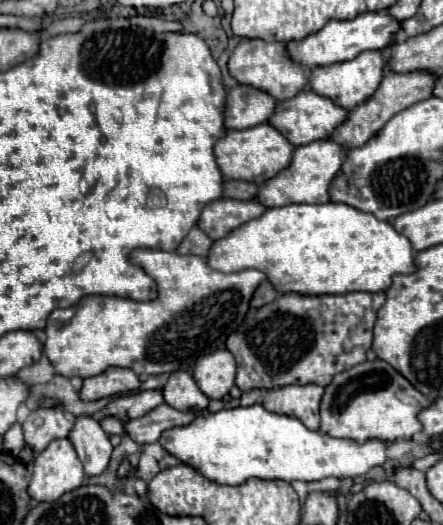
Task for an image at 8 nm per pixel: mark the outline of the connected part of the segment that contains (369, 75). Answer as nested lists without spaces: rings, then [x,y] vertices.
[[[361,52],[355,60],[313,68],[311,76],[309,76],[309,86],[313,92],[335,100],[339,106],[343,106],[347,110],[353,110],[355,106],[359,106],[361,102],[365,102],[369,96],[373,96],[377,92],[383,76],[385,76],[387,62],[389,62],[389,56],[385,56],[383,52]]]

